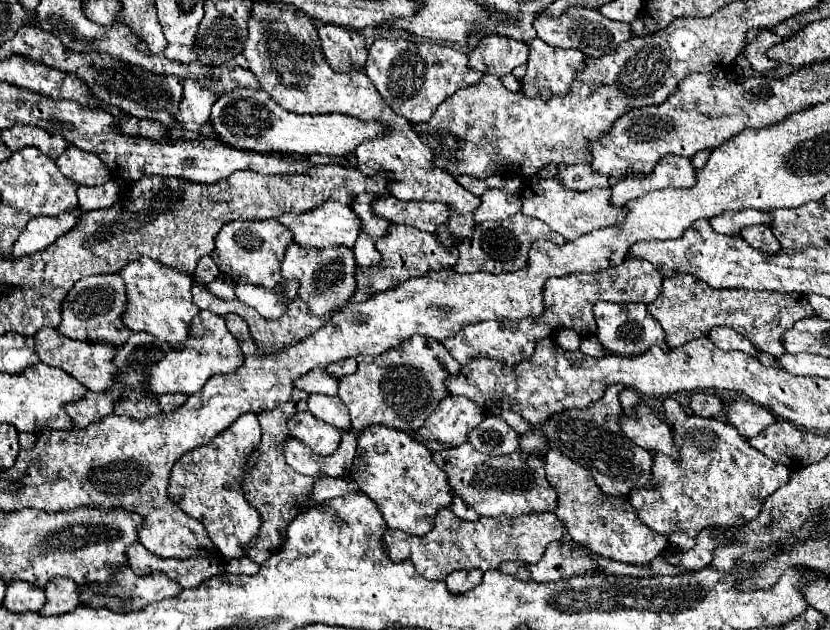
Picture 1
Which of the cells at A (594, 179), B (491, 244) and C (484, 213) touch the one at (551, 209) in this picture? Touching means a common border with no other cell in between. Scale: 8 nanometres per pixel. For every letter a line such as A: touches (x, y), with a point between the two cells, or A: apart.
A: touches (577, 189)
B: touches (544, 223)
C: touches (521, 201)

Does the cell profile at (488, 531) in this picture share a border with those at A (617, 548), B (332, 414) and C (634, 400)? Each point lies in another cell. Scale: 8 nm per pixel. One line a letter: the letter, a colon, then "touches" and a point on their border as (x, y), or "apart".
A: touches (560, 522)
B: apart
C: apart

